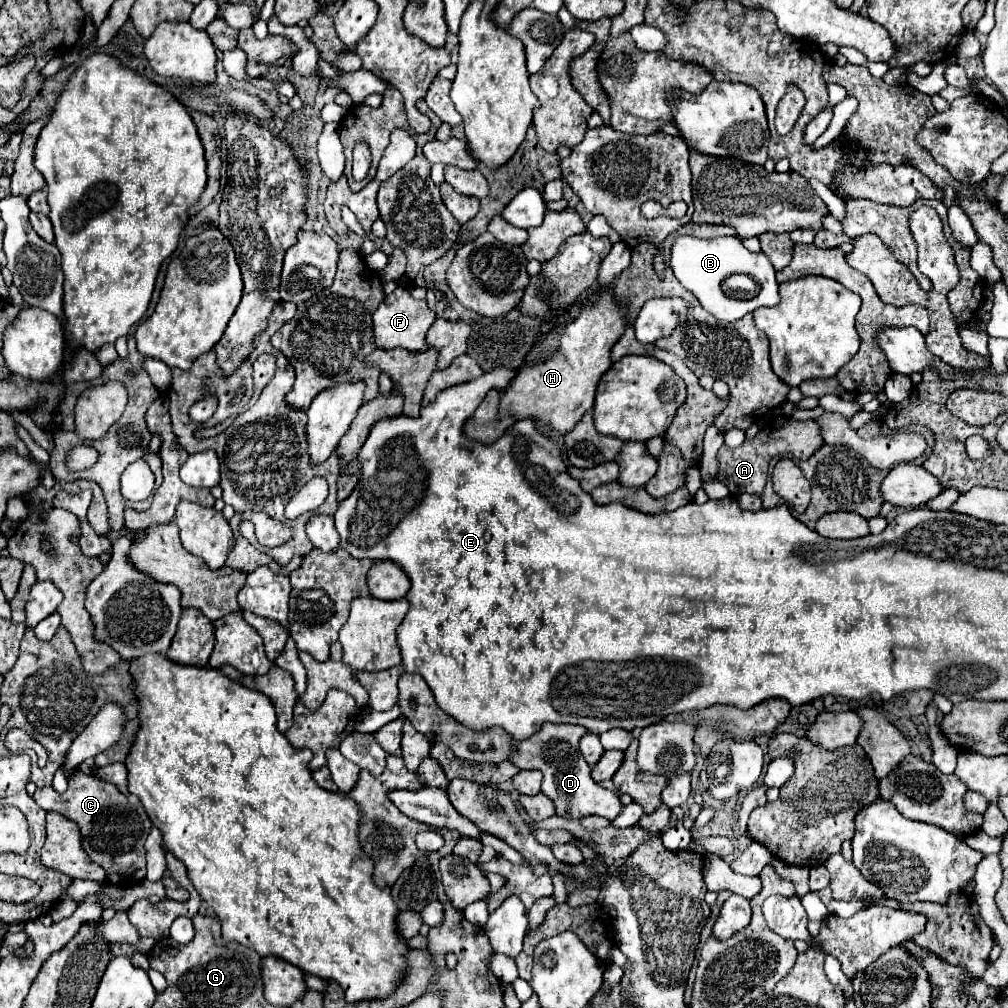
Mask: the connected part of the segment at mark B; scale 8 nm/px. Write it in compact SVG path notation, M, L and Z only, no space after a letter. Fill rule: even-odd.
M675 237L671 245L669 265L677 281L681 281L681 285L697 297L701 307L715 315L719 321L737 321L763 305L773 307L779 303L777 279L771 261L763 253L751 253L749 249L745 249L739 237ZM735 275L745 277L745 287L733 285Z

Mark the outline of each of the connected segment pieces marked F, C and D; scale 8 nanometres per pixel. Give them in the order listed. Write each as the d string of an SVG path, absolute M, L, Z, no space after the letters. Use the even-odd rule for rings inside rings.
M397 287L391 295L385 297L385 301L381 301L381 305L377 307L377 311L373 313L373 337L375 337L375 345L379 349L407 349L407 351L425 351L427 349L427 341L425 341L425 333L431 327L431 323L435 321L435 313L429 311L427 301L417 301L411 297L409 289L405 287Z
M77 771L77 777L69 781L69 789L59 795L53 791L53 787L37 789L33 795L35 803L43 807L45 811L57 811L69 819L73 819L83 835L83 849L95 861L107 871L107 881L117 887L131 887L145 879L145 839L151 831L151 821L143 807L131 805L127 797L113 785L103 783L95 775L85 775ZM113 813L113 821L111 821Z
M545 723L533 737L527 741L515 741L515 755L511 757L513 765L519 769L539 769L543 777L541 791L553 801L555 813L567 819L581 819L587 815L599 815L609 821L621 811L619 795L601 787L593 781L589 765L579 753L581 737L589 733L581 725L563 725L563 723Z

